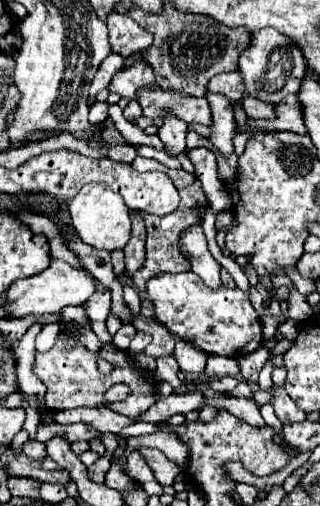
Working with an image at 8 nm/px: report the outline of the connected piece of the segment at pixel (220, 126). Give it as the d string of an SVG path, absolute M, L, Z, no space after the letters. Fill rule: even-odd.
M205 94L211 106L211 136L207 138L219 154L229 156L233 154L233 138L237 134L237 126L235 126L235 116L233 116L233 106L227 98L223 98L221 94Z

